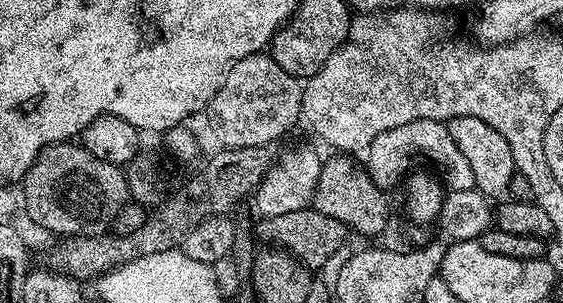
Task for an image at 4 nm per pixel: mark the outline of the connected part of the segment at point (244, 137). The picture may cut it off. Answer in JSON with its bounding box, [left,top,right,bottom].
[207,53,303,150]

